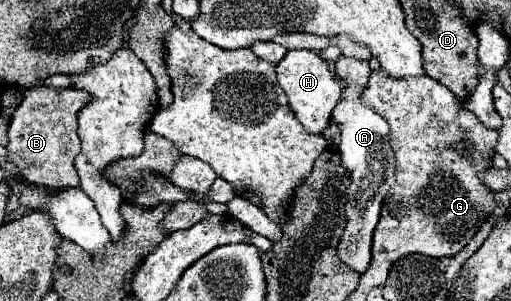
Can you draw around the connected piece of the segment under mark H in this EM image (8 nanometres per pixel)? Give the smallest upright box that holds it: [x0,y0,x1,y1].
[276,50,342,136]

